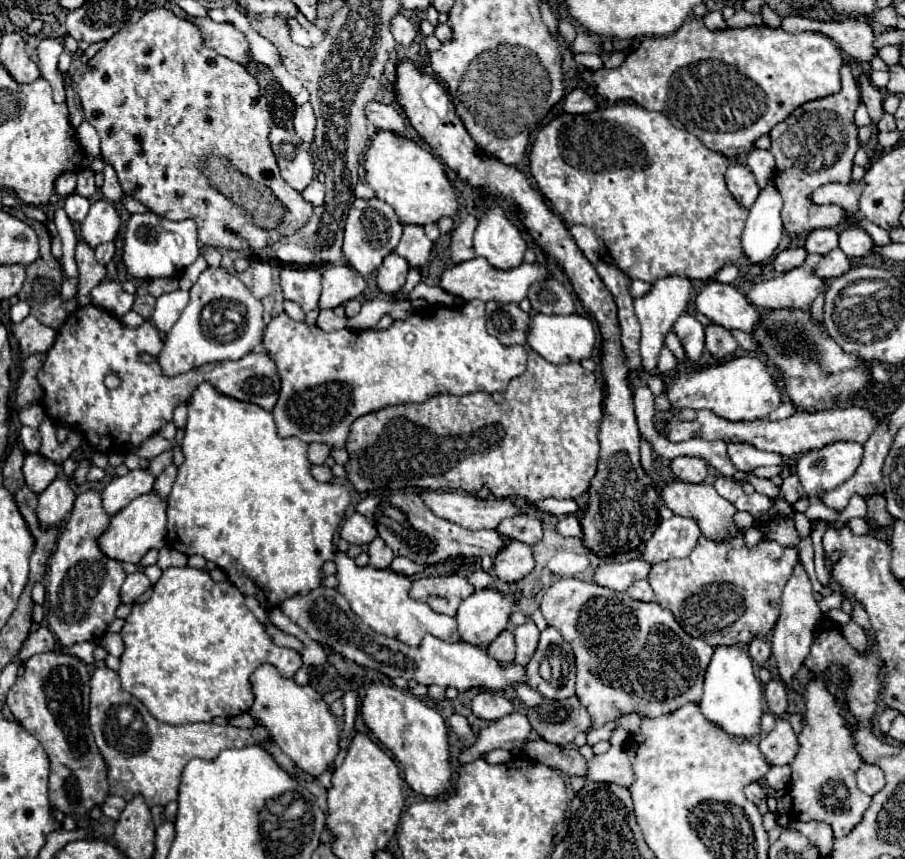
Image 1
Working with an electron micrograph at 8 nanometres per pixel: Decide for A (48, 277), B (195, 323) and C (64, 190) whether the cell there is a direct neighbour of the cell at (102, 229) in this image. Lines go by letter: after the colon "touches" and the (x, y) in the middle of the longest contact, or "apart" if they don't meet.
A: apart
B: apart
C: apart

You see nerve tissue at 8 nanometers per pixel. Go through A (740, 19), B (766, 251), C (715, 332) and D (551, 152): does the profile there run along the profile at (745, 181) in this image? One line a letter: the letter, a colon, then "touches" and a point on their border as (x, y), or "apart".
A: apart
B: touches (755, 200)
C: apart
D: touches (731, 192)

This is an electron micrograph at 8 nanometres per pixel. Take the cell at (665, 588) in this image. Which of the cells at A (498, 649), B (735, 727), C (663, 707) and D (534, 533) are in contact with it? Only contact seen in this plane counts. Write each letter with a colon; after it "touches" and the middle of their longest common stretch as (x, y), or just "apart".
A: apart
B: touches (727, 645)
C: touches (681, 625)
D: apart

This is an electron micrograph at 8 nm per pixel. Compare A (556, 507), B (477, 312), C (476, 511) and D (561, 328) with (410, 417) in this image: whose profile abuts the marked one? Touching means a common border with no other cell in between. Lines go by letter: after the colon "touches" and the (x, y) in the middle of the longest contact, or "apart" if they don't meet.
A: touches (556, 498)
B: touches (413, 403)
C: touches (447, 490)
D: touches (550, 361)

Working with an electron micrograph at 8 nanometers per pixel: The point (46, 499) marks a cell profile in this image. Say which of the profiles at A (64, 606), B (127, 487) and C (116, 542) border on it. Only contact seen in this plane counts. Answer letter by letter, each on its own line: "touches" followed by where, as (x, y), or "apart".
A: touches (70, 511)
B: apart
C: apart

